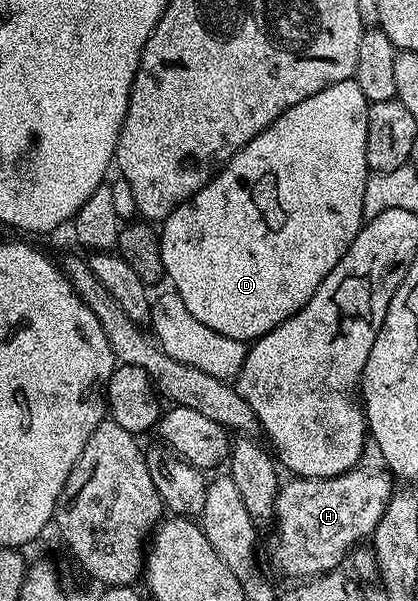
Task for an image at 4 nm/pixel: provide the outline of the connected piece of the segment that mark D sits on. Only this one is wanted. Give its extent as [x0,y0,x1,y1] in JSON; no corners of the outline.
[159,79,370,343]

